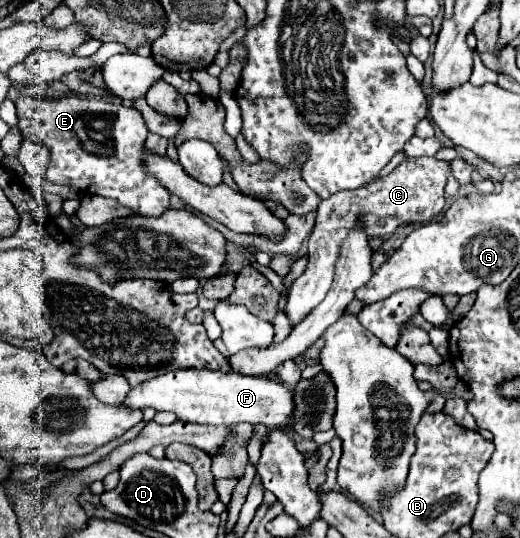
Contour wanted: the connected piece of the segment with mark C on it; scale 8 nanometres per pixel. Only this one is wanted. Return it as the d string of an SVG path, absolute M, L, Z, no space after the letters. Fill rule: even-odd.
M408 158L400 162L394 172L386 178L380 178L368 186L356 190L342 190L332 198L326 198L318 206L316 226L308 240L308 268L306 272L292 284L288 292L286 314L290 326L300 324L328 294L334 278L334 264L340 252L340 242L348 236L348 230L356 224L356 220L364 222L366 234L374 236L390 236L398 226L406 222L424 222L436 218L444 208L444 186L448 178L450 166L448 162L440 162L436 158Z

